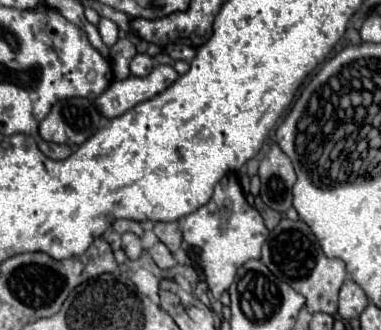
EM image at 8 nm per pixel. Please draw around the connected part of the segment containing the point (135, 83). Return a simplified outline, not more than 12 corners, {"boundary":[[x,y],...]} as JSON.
{"boundary":[[158,65],[146,77],[114,81],[94,105],[108,119],[162,93],[176,79]]}

